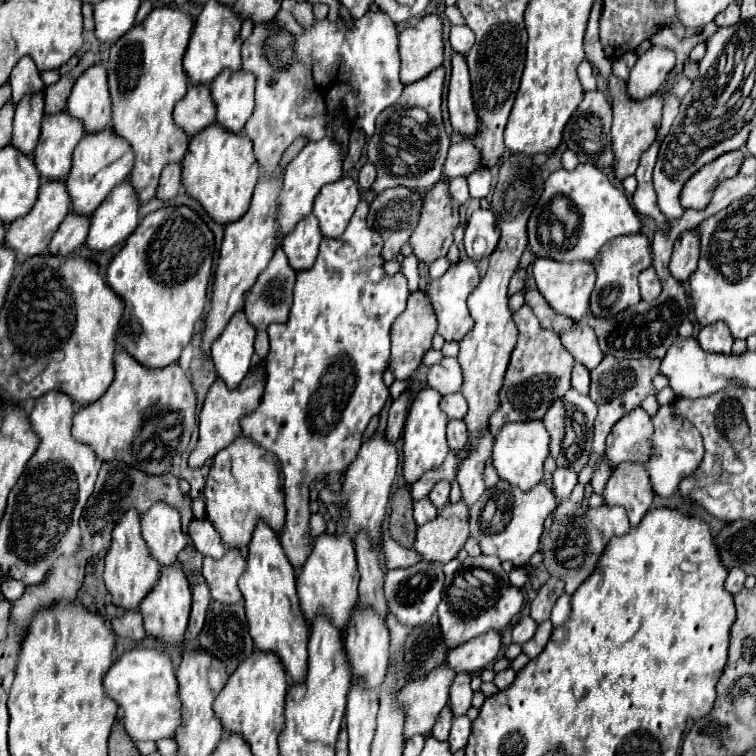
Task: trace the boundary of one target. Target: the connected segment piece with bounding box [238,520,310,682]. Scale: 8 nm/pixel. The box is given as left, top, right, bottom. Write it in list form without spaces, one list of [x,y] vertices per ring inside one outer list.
[[[262,520],[256,524],[252,540],[248,544],[246,570],[238,580],[238,588],[244,596],[248,632],[256,648],[278,654],[286,672],[292,676],[292,682],[302,682],[306,674],[306,656],[308,656],[306,644],[310,628],[300,610],[296,594],[296,572],[278,542],[278,534]]]

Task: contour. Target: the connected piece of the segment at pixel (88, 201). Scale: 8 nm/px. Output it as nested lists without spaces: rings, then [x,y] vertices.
[[[104,128],[96,134],[86,134],[74,150],[72,170],[66,178],[66,188],[72,200],[74,212],[92,214],[102,204],[102,200],[110,194],[110,190],[116,184],[120,184],[124,178],[128,178],[128,174],[132,172],[132,162],[134,162],[132,146],[128,146],[124,138],[116,136],[112,128]]]

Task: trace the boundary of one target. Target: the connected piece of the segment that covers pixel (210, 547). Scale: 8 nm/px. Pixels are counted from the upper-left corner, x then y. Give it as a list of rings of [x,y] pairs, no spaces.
[[[194,518],[188,526],[188,536],[190,536],[194,548],[202,556],[220,558],[226,552],[226,546],[222,542],[220,532],[214,528],[214,524],[208,518],[200,518],[200,520]]]

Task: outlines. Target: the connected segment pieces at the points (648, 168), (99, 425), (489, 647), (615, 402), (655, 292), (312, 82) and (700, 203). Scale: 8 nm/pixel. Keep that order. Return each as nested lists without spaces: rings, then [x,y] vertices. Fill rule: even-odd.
[[[654,142],[646,152],[644,158],[640,158],[640,166],[634,172],[636,180],[638,180],[638,188],[632,196],[632,204],[636,208],[638,214],[646,216],[648,220],[656,222],[656,232],[664,232],[668,234],[668,218],[660,212],[658,202],[656,202],[656,192],[652,186],[652,170],[656,164],[656,154],[658,154],[658,142]]]
[[[126,350],[116,354],[116,376],[110,388],[92,404],[82,406],[72,420],[72,436],[94,448],[96,456],[122,460],[146,474],[170,472],[174,458],[188,448],[194,430],[196,392],[190,374],[180,364],[144,368]]]
[[[488,630],[464,646],[458,646],[454,652],[448,654],[448,662],[458,672],[480,672],[490,666],[502,648],[502,636],[496,630]]]
[[[604,356],[604,360],[590,372],[592,374],[592,386],[590,386],[590,398],[598,406],[598,416],[594,424],[594,444],[592,450],[596,454],[604,454],[604,442],[614,424],[628,414],[632,408],[640,406],[646,396],[658,394],[658,390],[652,384],[652,378],[660,374],[660,358],[642,358],[642,360],[626,360],[626,358],[614,358]]]
[[[646,268],[646,270],[638,276],[638,282],[640,282],[640,292],[642,292],[642,300],[644,300],[644,302],[652,302],[654,298],[660,296],[662,286],[660,286],[660,280],[658,280],[654,268]]]
[[[278,12],[276,22],[284,24],[288,30],[292,30],[296,38],[296,54],[298,62],[292,64],[288,70],[278,70],[268,64],[264,58],[264,40],[266,40],[266,28],[268,24],[256,24],[252,36],[242,44],[242,70],[252,72],[256,76],[256,108],[250,120],[244,126],[246,136],[254,142],[254,154],[264,172],[270,172],[274,164],[280,160],[284,150],[294,142],[298,136],[308,136],[310,140],[320,140],[326,134],[332,136],[332,120],[334,112],[338,108],[344,110],[350,128],[360,128],[366,132],[366,136],[374,134],[376,118],[382,110],[398,102],[404,84],[400,82],[400,56],[398,56],[398,28],[390,22],[390,18],[384,12],[368,12],[364,18],[354,22],[352,30],[348,30],[338,18],[336,24],[328,20],[318,20],[312,28],[302,28],[288,12]]]
[[[734,150],[734,152],[720,156],[716,162],[710,162],[704,170],[698,170],[686,182],[686,186],[680,194],[682,206],[694,208],[694,210],[704,210],[710,204],[716,186],[720,182],[724,182],[726,178],[734,178],[740,172],[742,162],[744,162],[742,150]]]

